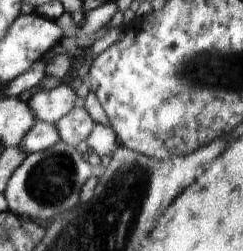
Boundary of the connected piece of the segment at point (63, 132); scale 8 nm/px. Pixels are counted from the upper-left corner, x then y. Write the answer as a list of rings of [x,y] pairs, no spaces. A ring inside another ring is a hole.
[[[73,107],[71,112],[54,124],[60,140],[76,148],[82,140],[86,140],[92,131],[94,121],[91,118],[83,107]]]

